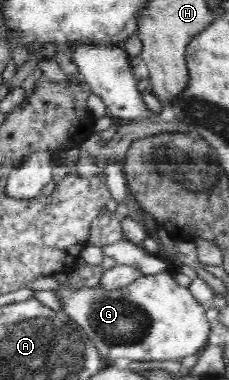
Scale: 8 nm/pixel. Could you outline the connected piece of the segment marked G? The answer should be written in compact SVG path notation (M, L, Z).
M161 272L157 275L141 276L132 284L113 290L105 288L61 288L59 290L63 312L69 314L78 326L83 329L89 340L96 344L102 357L112 360L129 358L139 362L149 360L178 360L184 356L199 354L210 340L211 327L203 306L192 296L189 288L177 284L172 272Z

